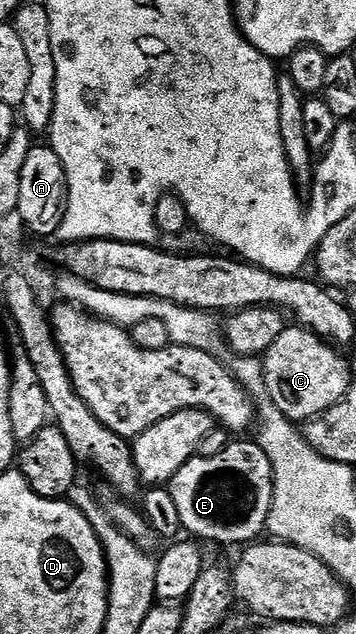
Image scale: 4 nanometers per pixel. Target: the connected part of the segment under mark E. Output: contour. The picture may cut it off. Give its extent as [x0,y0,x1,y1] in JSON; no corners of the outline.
[168,441,273,546]

